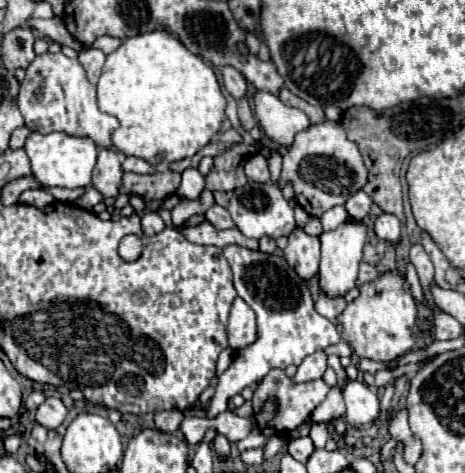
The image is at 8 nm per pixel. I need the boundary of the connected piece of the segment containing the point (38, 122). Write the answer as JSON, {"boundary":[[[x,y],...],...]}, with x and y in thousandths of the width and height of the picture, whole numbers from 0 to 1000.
{"boundary":[[[92,112],[58,142],[54,171],[41,192],[41,235],[54,252],[54,268],[84,281],[170,281],[170,290],[196,290],[213,311],[239,311],[239,281],[256,256],[209,226],[204,180],[191,175],[183,146],[166,125],[148,125],[135,112]]]}

